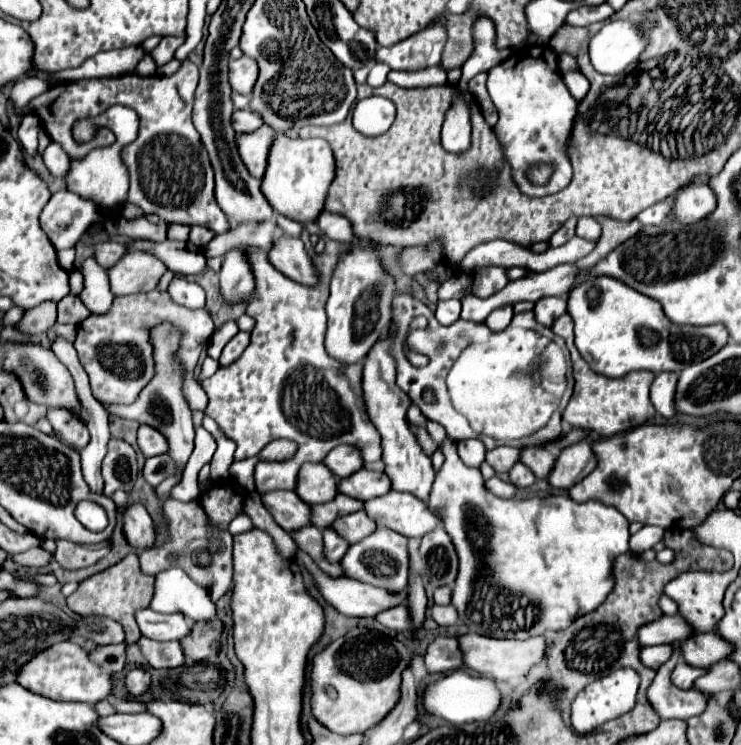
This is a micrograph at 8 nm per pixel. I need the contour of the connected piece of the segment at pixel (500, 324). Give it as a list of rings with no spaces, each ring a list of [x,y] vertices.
[[[503,305],[495,311],[491,311],[489,317],[485,319],[485,323],[489,325],[489,329],[497,331],[497,329],[505,329],[511,323],[511,317],[513,317],[513,305]]]

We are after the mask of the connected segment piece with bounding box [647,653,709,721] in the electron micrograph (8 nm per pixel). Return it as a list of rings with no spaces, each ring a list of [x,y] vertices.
[[[675,653],[665,665],[661,665],[657,669],[653,683],[647,689],[647,701],[661,719],[687,721],[689,717],[701,715],[705,711],[709,695],[703,693],[703,697],[699,697],[697,689],[683,691],[671,683],[671,679],[669,679],[671,665],[675,665],[677,661],[679,661],[679,653]]]

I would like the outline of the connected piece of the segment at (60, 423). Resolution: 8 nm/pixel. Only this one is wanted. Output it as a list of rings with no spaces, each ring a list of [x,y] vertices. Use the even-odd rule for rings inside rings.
[[[49,409],[47,421],[51,423],[57,439],[73,449],[83,449],[89,443],[89,431],[79,417],[65,413],[65,409]]]

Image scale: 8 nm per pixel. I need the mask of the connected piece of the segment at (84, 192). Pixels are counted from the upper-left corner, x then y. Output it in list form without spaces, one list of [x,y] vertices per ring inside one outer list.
[[[119,143],[95,149],[85,159],[73,161],[71,171],[67,175],[67,189],[69,191],[77,193],[79,197],[89,197],[95,205],[103,207],[113,217],[121,215],[119,211],[123,209],[123,205],[127,201],[127,191],[129,191],[129,171],[121,159],[121,149],[123,147]]]

